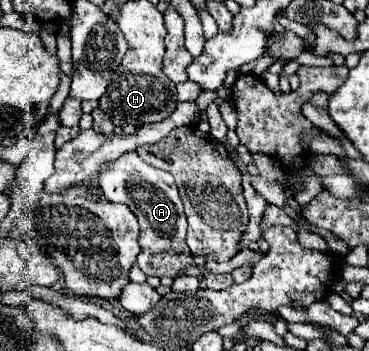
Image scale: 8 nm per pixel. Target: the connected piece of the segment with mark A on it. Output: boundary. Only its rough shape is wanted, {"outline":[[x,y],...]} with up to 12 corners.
{"outline":[[136,152],[100,174],[140,222],[146,276],[196,266],[174,176]]}

